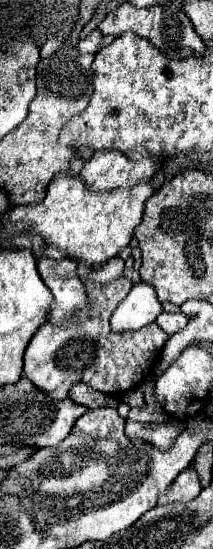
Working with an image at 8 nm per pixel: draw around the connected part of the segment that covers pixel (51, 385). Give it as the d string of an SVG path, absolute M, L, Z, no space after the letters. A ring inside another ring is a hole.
M125 276L107 284L87 280L85 292L91 304L89 318L71 326L55 326L51 322L43 324L27 346L23 374L55 400L67 398L71 386L77 382L85 382L103 394L121 394L131 390L137 382L143 382L169 336L155 322L135 332L111 332L109 318L117 304L129 294L131 286L131 280Z

